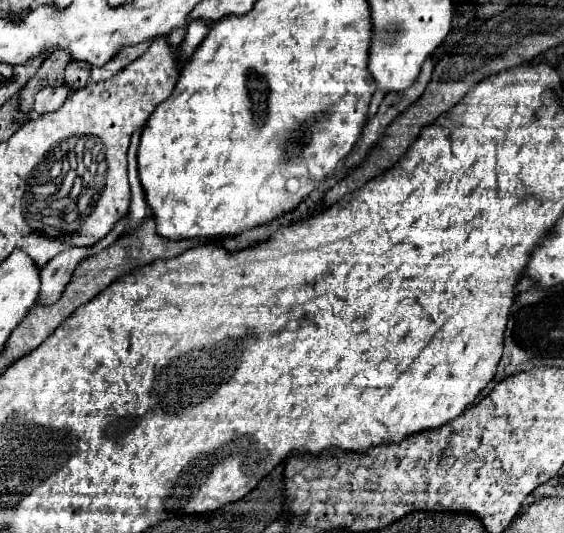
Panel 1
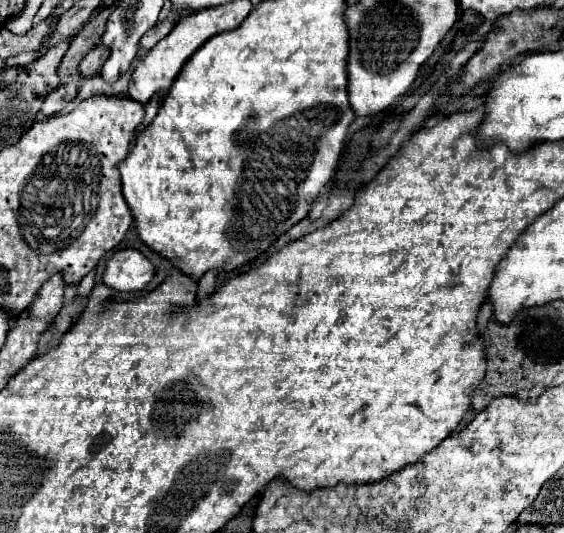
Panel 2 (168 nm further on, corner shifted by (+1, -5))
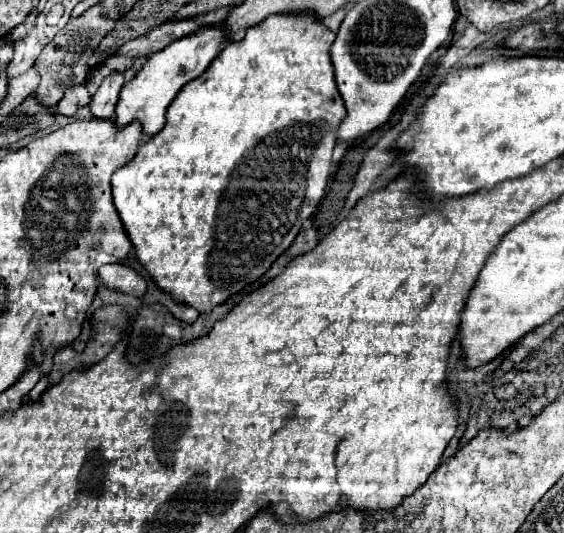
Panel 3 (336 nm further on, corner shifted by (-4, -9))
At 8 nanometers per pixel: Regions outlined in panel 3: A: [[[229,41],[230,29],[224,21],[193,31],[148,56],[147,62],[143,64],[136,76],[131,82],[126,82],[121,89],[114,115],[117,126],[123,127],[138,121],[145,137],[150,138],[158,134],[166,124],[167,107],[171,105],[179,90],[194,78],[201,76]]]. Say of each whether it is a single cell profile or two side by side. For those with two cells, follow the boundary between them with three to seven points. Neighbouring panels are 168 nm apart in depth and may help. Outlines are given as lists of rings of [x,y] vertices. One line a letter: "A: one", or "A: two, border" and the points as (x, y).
A: one

